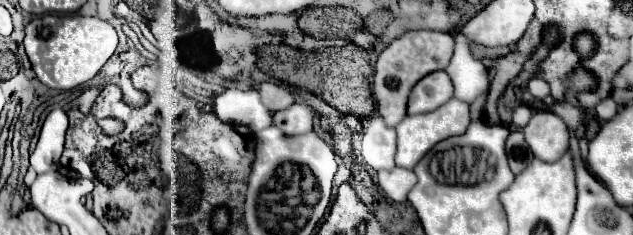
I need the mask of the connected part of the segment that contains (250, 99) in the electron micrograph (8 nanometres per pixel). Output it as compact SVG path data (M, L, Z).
M226 89L214 99L214 113L224 123L254 125L258 129L272 125L272 113L262 105L260 93L256 89Z

